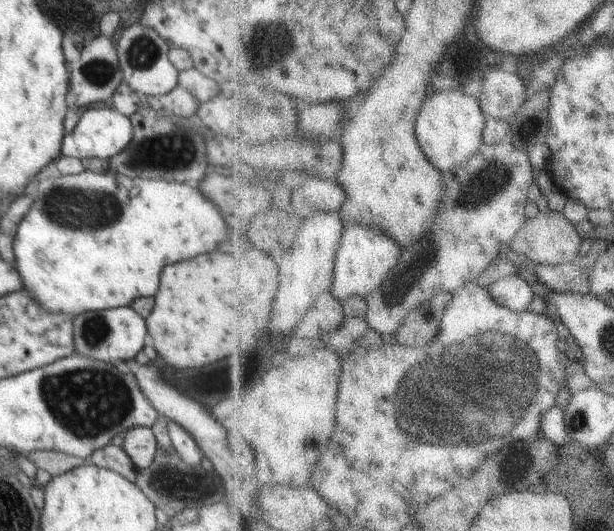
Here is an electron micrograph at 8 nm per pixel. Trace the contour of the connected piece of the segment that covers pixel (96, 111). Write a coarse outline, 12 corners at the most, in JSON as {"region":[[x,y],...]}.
{"region":[[89,107],[61,154],[110,160],[135,133],[111,107]]}

